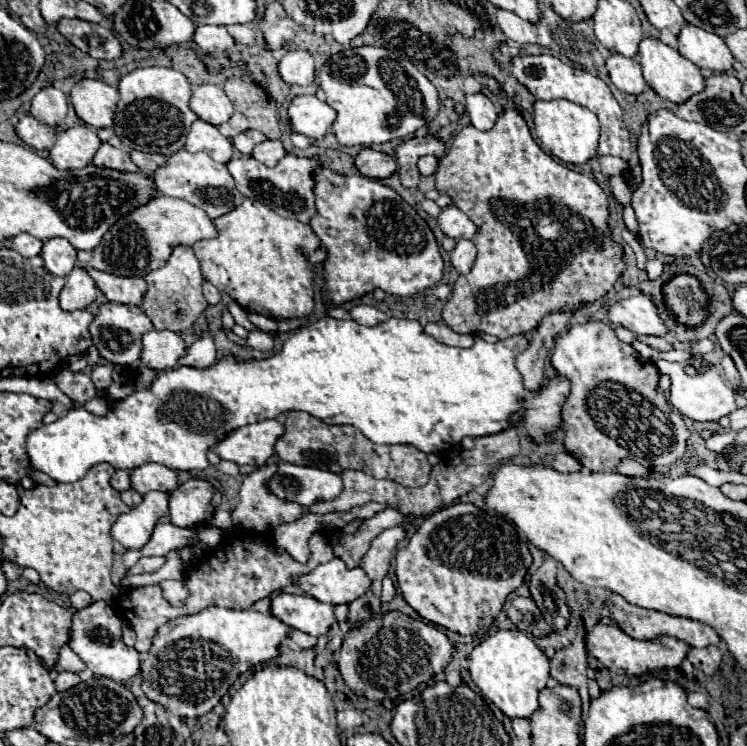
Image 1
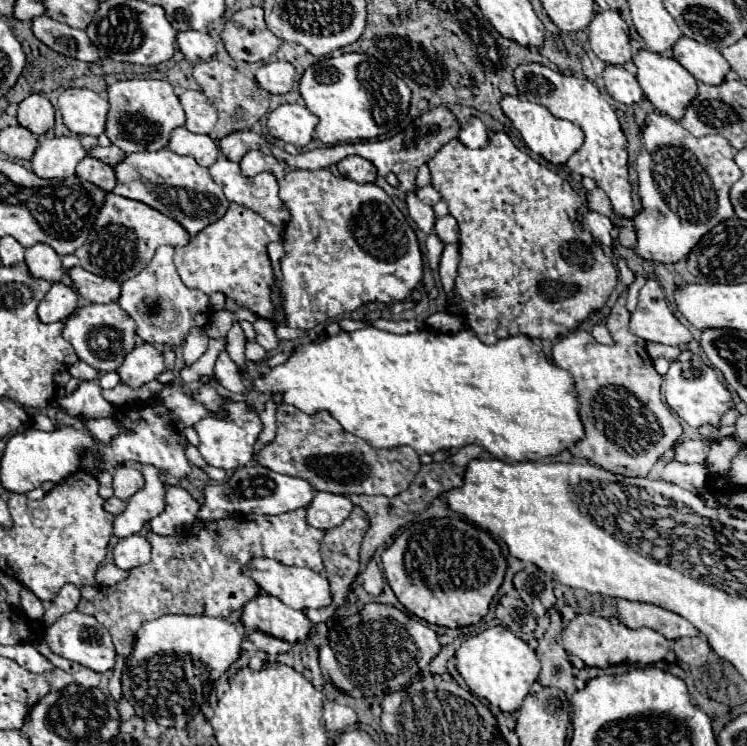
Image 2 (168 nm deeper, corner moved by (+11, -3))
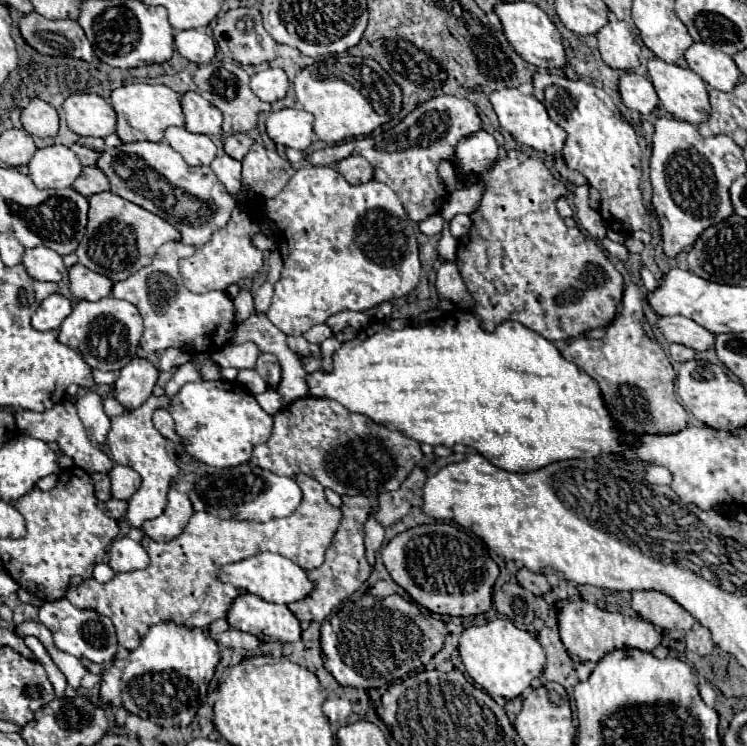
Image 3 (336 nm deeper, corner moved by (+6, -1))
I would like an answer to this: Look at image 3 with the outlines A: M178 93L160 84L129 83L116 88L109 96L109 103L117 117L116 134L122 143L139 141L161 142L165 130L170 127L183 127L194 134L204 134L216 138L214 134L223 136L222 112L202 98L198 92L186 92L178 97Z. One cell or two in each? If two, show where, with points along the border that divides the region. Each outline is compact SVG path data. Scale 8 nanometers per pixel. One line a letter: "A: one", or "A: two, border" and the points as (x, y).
A: two, border (179, 97), (184, 118), (183, 127)

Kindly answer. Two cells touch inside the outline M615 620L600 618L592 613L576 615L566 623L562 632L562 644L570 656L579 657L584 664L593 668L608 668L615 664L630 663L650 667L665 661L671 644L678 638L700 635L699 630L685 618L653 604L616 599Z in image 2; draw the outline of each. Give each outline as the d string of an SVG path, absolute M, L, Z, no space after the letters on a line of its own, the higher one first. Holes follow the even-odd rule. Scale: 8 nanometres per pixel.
M616 599L617 615L615 620L620 621L627 628L649 628L659 632L670 642L678 638L688 638L700 635L699 630L685 618L653 604L632 602Z
M592 613L576 615L566 623L562 632L562 644L570 656L579 657L584 664L593 668L608 668L615 664L630 663L642 667L650 667L656 662L665 661L671 644L659 632L649 628L627 628L618 620L600 618Z

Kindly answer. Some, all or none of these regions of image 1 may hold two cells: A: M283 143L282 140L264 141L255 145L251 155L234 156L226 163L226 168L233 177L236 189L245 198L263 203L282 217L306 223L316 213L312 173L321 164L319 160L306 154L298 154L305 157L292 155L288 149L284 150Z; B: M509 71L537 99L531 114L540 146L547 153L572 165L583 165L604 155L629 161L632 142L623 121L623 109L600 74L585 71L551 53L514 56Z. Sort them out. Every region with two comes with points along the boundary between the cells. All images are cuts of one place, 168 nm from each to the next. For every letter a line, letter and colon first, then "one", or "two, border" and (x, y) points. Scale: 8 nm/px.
A: two, border (289, 152), (274, 166), (267, 166), (253, 156), (250, 156)
B: two, border (537, 100), (565, 98), (587, 108), (597, 118), (599, 123), (595, 157)

